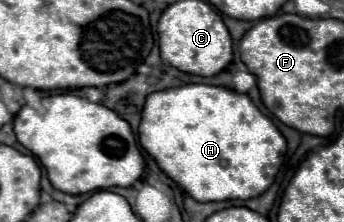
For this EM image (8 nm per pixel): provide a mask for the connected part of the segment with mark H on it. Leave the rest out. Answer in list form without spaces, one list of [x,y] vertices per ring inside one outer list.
[[[208,84],[152,92],[142,110],[138,136],[158,166],[198,202],[260,196],[274,182],[286,154],[284,136],[246,94]]]

